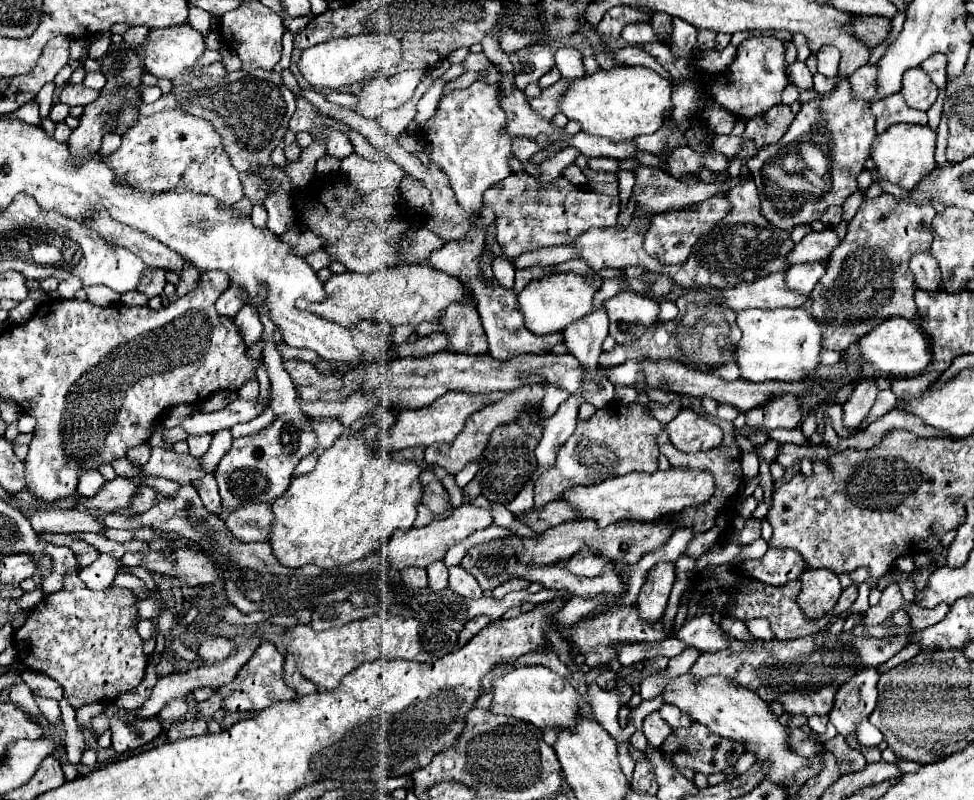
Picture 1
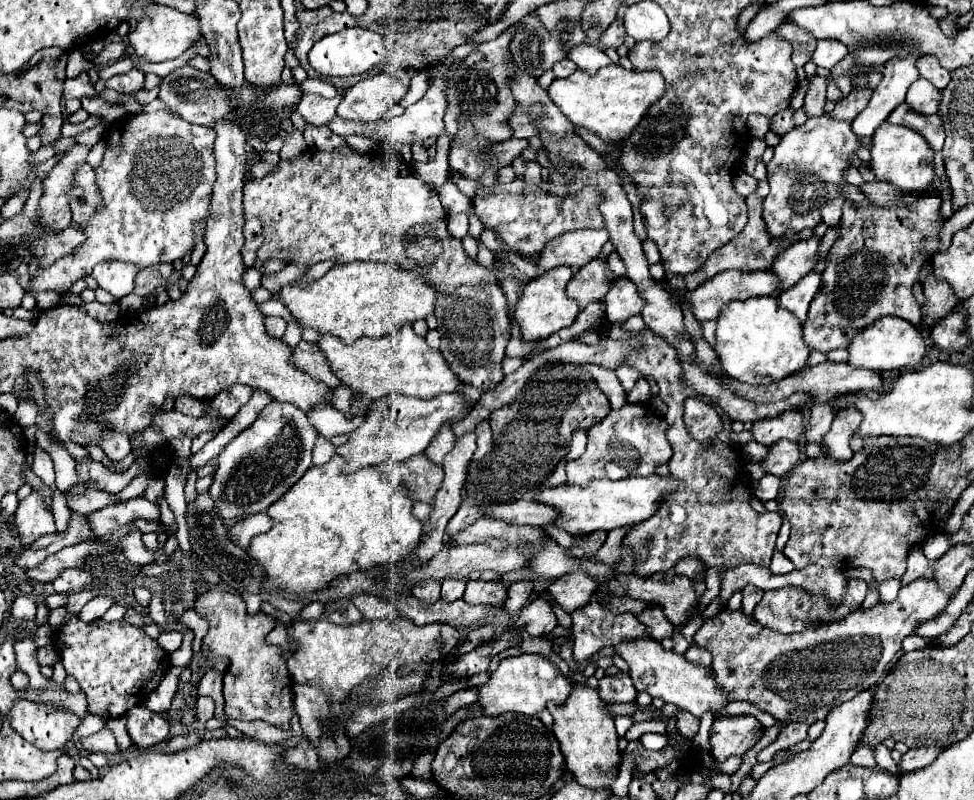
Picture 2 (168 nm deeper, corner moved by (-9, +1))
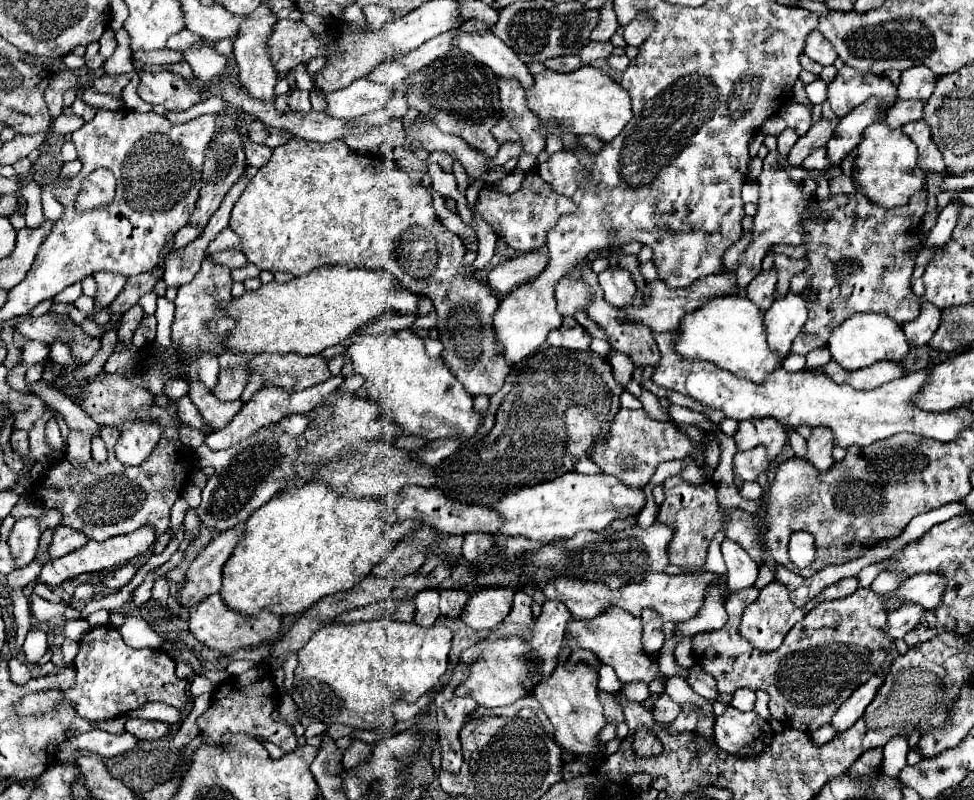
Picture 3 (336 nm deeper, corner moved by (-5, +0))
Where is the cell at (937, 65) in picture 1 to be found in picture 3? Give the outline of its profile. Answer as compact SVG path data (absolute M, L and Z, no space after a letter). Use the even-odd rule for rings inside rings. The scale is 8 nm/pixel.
M925 65L911 67L901 73L899 99L927 101L935 89L935 83L937 83L937 77L929 67L925 67Z

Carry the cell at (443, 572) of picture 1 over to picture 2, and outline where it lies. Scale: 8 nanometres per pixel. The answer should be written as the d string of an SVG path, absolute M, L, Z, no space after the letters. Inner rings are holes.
M443 580L443 588L441 588L441 596L445 600L457 600L457 598L463 598L463 592L465 592L465 582L463 580Z

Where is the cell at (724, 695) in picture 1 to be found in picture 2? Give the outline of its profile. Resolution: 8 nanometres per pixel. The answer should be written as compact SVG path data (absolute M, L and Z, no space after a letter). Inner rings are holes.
M633 640L633 642L621 642L621 646L615 646L617 654L629 664L629 676L633 680L633 686L639 692L647 692L651 696L659 696L665 702L701 718L705 712L721 714L729 700L729 694L721 690L715 682L713 670L693 664L685 660L685 656L665 650L657 640Z

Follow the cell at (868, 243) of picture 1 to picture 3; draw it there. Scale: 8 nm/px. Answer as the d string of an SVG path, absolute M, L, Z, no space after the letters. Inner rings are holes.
M919 191L909 199L909 203L893 209L883 209L879 205L873 205L869 199L865 199L859 193L833 195L827 199L811 199L807 203L807 211L801 219L801 225L805 225L805 247L807 247L805 259L809 261L805 269L807 287L803 289L809 317L801 327L797 339L793 339L791 353L807 355L817 347L825 347L829 333L855 313L885 313L897 323L917 319L921 311L921 297L917 297L911 291L911 275L913 275L915 255L921 249L919 227L925 209L927 209L925 191Z

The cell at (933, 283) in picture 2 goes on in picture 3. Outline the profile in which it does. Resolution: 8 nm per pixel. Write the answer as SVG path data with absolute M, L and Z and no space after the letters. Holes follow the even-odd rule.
M923 301L921 305L921 315L915 319L915 321L909 321L909 323L903 323L901 329L905 333L905 339L909 345L915 345L915 347L921 347L921 345L927 345L929 339L933 337L933 333L937 331L941 323L941 311Z

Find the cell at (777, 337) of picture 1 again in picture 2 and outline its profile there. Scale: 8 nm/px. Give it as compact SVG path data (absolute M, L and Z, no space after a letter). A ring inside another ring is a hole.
M759 296L759 298L749 298L745 302L735 300L723 310L723 314L717 320L717 348L715 348L715 352L721 360L723 372L727 372L727 376L757 386L757 384L779 382L781 378L787 378L789 374L803 370L807 366L811 348L805 346L803 324L797 322L797 318L793 314L789 314L789 310L781 308L777 298L773 298L773 296Z

